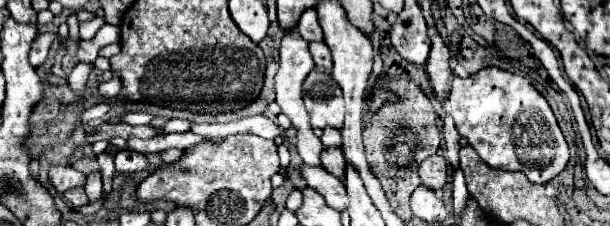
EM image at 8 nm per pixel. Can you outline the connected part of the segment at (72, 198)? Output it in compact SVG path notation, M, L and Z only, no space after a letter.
M83 188L67 190L67 192L63 192L63 198L65 198L65 200L69 200L75 208L79 208L79 206L87 204L87 196L85 196L85 190L83 190Z

